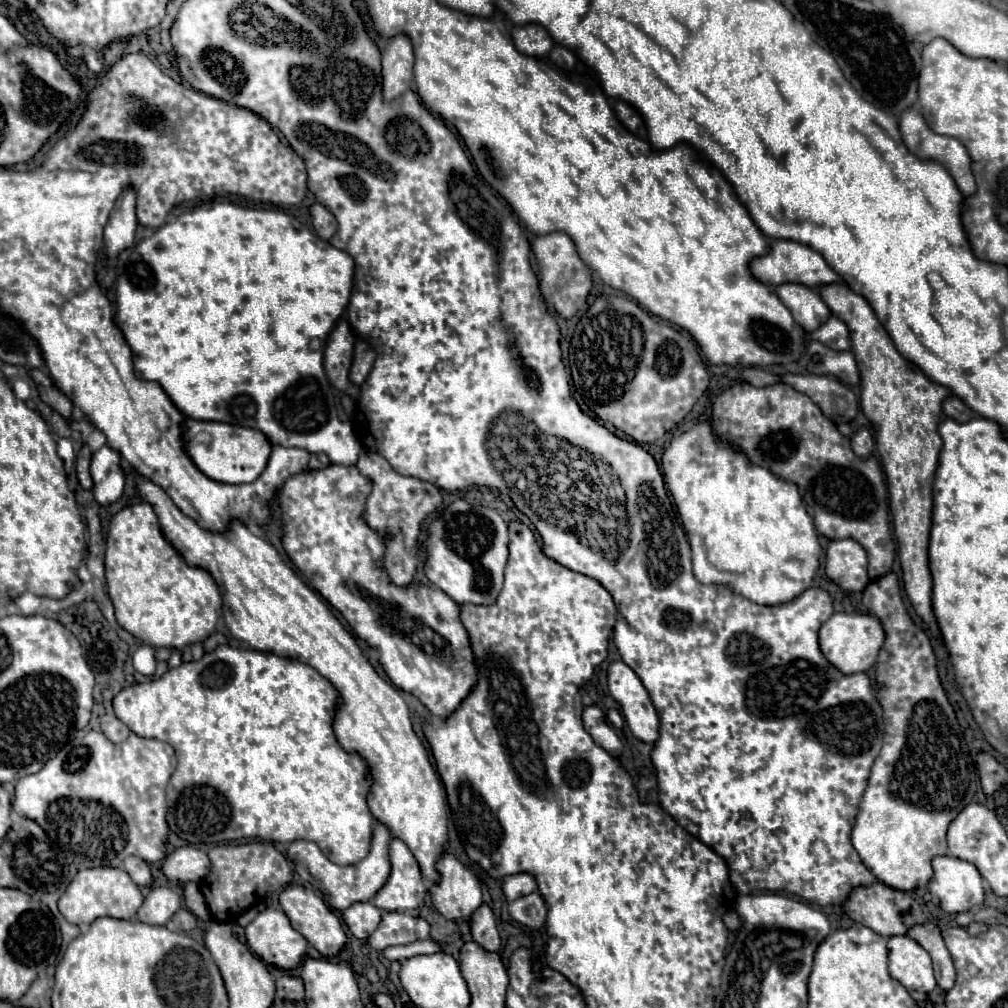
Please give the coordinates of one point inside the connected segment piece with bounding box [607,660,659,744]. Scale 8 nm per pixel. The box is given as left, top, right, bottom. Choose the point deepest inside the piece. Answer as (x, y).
(624, 685)

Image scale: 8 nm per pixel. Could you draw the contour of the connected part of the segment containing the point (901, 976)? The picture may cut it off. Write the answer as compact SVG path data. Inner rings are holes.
M909 936L889 938L888 970L907 990L928 994L933 988L937 988L931 956L919 942Z

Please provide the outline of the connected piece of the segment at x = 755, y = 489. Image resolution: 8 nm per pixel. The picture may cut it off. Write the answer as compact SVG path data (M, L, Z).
M699 422L671 440L663 452L663 474L693 550L693 572L699 582L723 584L761 606L787 604L813 584L821 546L793 482L783 482L767 468L749 464L743 454L719 448L709 422Z

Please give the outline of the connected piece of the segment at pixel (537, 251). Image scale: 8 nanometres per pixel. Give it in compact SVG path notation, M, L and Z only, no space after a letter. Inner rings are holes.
M549 232L543 236L535 236L533 240L533 254L539 264L539 286L541 292L551 306L553 312L557 312L563 318L571 318L587 300L591 290L591 270L589 266L579 258L573 240L565 232Z

